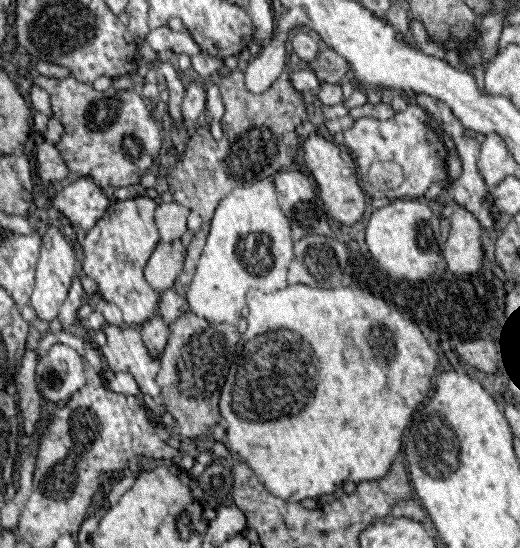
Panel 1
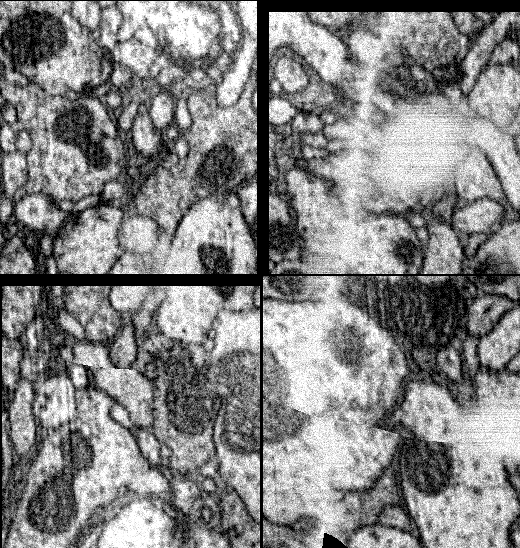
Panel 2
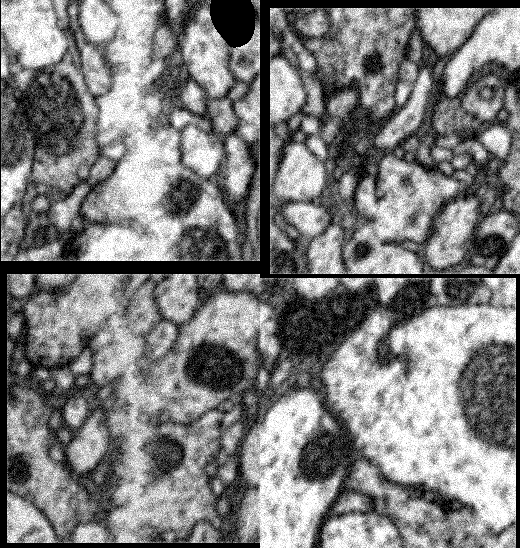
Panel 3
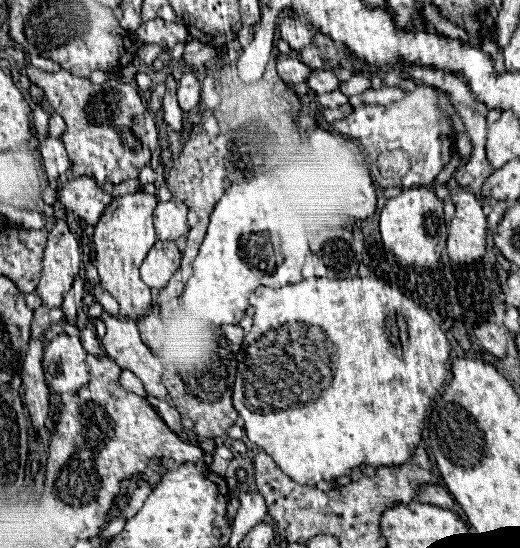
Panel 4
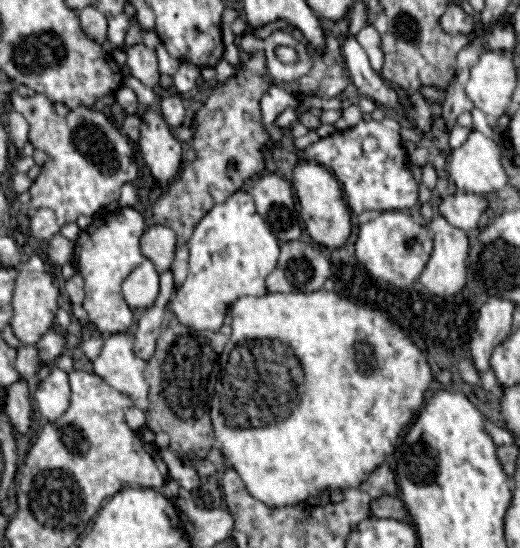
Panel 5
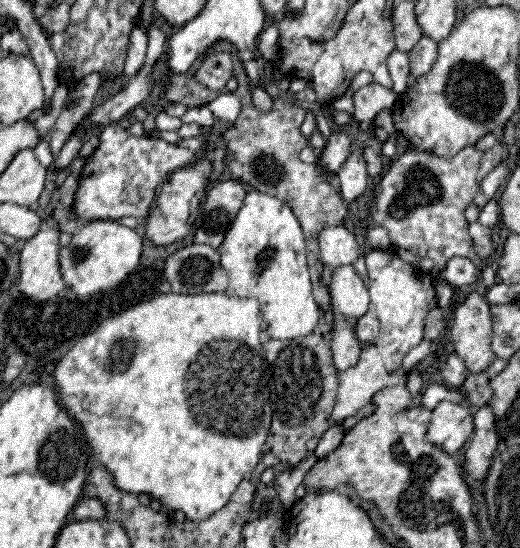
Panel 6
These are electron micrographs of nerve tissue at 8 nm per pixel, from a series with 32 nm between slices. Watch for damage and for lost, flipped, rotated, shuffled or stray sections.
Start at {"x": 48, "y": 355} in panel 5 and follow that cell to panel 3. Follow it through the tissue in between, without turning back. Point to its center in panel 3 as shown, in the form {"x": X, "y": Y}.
{"x": 193, "y": 99}

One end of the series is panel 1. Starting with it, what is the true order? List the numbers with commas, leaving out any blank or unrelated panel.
1, 4, 2, 6, 3, 5

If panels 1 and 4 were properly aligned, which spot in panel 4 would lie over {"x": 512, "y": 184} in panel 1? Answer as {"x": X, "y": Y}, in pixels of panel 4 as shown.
{"x": 518, "y": 166}

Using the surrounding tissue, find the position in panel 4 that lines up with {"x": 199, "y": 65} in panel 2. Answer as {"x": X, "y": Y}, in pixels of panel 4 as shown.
{"x": 223, "y": 40}

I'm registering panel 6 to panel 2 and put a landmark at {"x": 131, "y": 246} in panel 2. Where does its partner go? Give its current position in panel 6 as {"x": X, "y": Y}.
{"x": 346, "y": 259}

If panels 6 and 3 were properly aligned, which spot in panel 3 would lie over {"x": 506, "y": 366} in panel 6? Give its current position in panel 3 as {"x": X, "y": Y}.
{"x": 249, "y": 90}

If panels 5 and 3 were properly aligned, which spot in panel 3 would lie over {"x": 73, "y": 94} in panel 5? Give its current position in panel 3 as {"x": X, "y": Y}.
{"x": 178, "y": 410}

